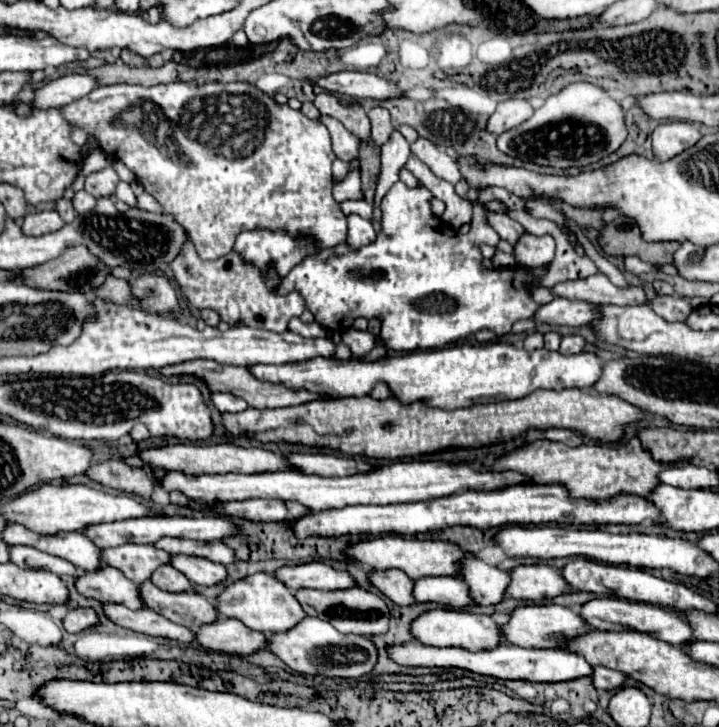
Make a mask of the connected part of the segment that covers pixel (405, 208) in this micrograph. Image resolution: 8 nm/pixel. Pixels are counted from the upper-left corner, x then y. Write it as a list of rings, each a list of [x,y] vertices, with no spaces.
[[[396,182],[388,194],[382,198],[382,230],[378,232],[376,240],[360,250],[350,250],[346,244],[334,246],[330,250],[322,250],[314,258],[306,258],[302,264],[294,266],[290,274],[282,280],[278,294],[288,294],[298,290],[308,310],[314,314],[316,322],[332,332],[340,332],[342,328],[350,328],[352,320],[364,318],[380,318],[382,332],[380,340],[398,352],[414,352],[414,350],[432,350],[444,348],[456,340],[462,340],[478,330],[492,330],[494,334],[502,336],[508,334],[512,324],[524,318],[532,318],[536,304],[530,298],[530,292],[540,286],[548,268],[512,268],[512,270],[482,270],[482,254],[478,244],[496,246],[500,236],[486,224],[486,213],[482,206],[476,204],[472,213],[472,224],[468,234],[460,234],[446,224],[441,224],[430,208],[432,194],[420,188],[406,188],[402,182]]]

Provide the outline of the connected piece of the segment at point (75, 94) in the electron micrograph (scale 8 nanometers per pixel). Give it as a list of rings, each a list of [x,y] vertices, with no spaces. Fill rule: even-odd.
[[[66,74],[46,86],[38,88],[34,94],[36,108],[64,108],[66,104],[84,98],[98,86],[98,78],[92,74]]]

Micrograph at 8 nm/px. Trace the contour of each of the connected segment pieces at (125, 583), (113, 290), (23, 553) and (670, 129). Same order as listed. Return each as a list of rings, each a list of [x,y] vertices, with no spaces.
[[[102,566],[102,570],[92,570],[76,576],[74,588],[78,594],[100,602],[118,602],[128,608],[142,606],[138,584],[130,582],[120,570],[112,566]]]
[[[108,276],[106,282],[96,290],[96,296],[102,300],[110,300],[116,304],[130,304],[136,308],[134,298],[130,296],[130,288],[128,288],[128,280],[118,280],[114,276]]]
[[[10,546],[10,562],[22,566],[22,568],[40,568],[54,572],[58,576],[74,576],[78,570],[68,560],[62,560],[58,556],[40,552],[32,546]]]
[[[666,122],[660,124],[652,134],[652,148],[654,156],[660,162],[666,162],[678,156],[682,150],[694,146],[702,134],[692,122]]]

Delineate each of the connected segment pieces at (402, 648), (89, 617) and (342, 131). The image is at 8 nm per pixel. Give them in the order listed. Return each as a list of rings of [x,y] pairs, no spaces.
[[[416,640],[404,642],[404,644],[390,644],[386,646],[386,652],[390,660],[394,660],[400,666],[426,666],[426,668],[464,668],[476,674],[484,676],[494,676],[502,680],[528,680],[528,682],[562,682],[562,680],[574,680],[580,676],[590,676],[592,666],[578,654],[566,652],[566,650],[538,650],[538,648],[522,648],[514,646],[508,642],[498,644],[496,648],[490,650],[466,650],[466,648],[436,648],[436,646],[426,646]]]
[[[74,608],[66,614],[66,618],[62,622],[64,622],[66,632],[76,634],[76,632],[82,632],[84,628],[90,628],[90,626],[98,624],[98,616],[90,608]]]
[[[320,116],[318,122],[322,122],[330,130],[332,148],[340,160],[350,162],[350,160],[358,158],[358,150],[360,150],[360,138],[358,136],[350,134],[338,120],[334,120],[330,116]]]

